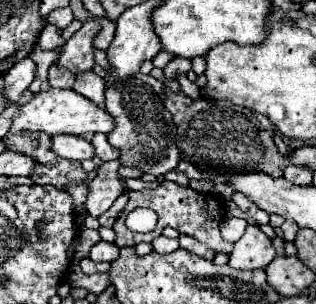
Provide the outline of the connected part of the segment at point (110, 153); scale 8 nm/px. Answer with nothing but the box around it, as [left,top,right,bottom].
[92,134,120,162]

